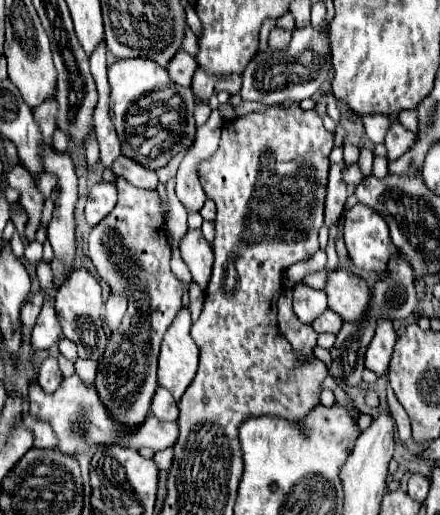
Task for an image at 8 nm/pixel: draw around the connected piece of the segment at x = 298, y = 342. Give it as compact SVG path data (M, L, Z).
M292 288L282 292L278 298L278 318L280 326L286 330L286 338L294 348L296 356L314 358L314 348L318 346L318 334L312 326L304 326L296 314L292 314Z

